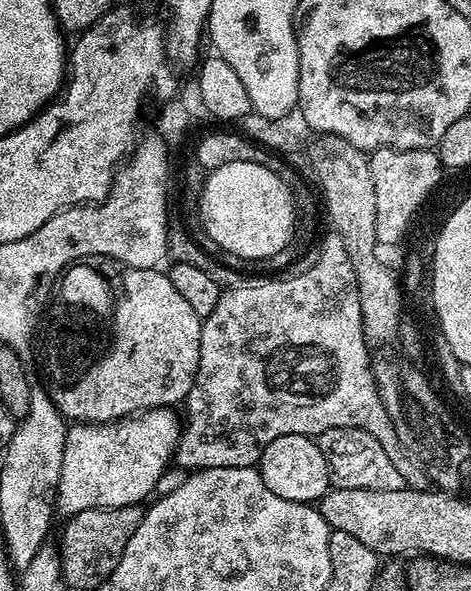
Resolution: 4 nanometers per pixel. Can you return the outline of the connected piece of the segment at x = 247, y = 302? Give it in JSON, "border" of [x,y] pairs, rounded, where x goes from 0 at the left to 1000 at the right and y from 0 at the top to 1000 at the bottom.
{"border":[[[711,391],[699,393],[699,401],[690,404],[688,409],[682,406],[679,430],[671,435],[671,443],[665,445],[656,455],[645,455],[639,462],[628,462],[622,469],[611,469],[614,465],[577,465],[567,472],[527,472],[520,474],[516,482],[497,486],[495,489],[476,489],[467,497],[461,516],[454,519],[454,526],[446,526],[446,533],[431,538],[429,548],[425,552],[425,599],[420,601],[420,628],[416,629],[416,640],[412,648],[403,655],[395,673],[395,687],[399,685],[399,707],[393,704],[386,712],[386,731],[382,736],[382,748],[374,753],[374,772],[369,775],[372,785],[384,787],[386,792],[399,794],[391,797],[423,797],[427,794],[452,794],[454,790],[535,790],[546,785],[556,770],[556,763],[575,746],[590,743],[599,736],[641,736],[643,739],[669,741],[673,736],[701,729],[703,726],[766,726],[777,729],[786,736],[794,736],[794,743],[803,743],[803,750],[811,750],[811,763],[820,763],[820,772],[828,775],[828,783],[837,783],[837,790],[849,802],[854,802],[854,810],[858,812],[860,822],[868,827],[904,827],[911,826],[913,816],[904,797],[896,797],[896,790],[883,783],[873,770],[860,763],[854,756],[854,750],[845,750],[845,736],[837,729],[837,716],[828,716],[828,702],[820,702],[820,689],[811,689],[811,675],[803,668],[803,655],[798,653],[798,643],[790,633],[790,613],[794,609],[792,599],[781,599],[786,596],[786,585],[781,575],[773,570],[773,548],[769,547],[769,513],[764,511],[764,501],[760,499],[760,479],[756,477],[756,460],[752,452],[743,445],[743,431],[735,425],[735,418],[726,411],[722,399],[711,394]]]}

